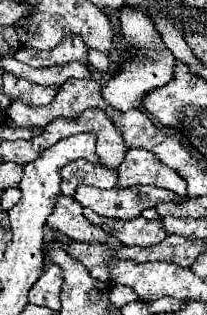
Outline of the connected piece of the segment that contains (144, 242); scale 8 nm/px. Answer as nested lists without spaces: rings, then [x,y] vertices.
[[[84,208],[84,216],[104,228],[108,234],[116,236],[124,246],[154,246],[156,242],[162,242],[166,238],[164,224],[160,218],[146,220],[146,218],[134,218],[134,220],[114,220],[114,218],[102,218],[94,210]]]

